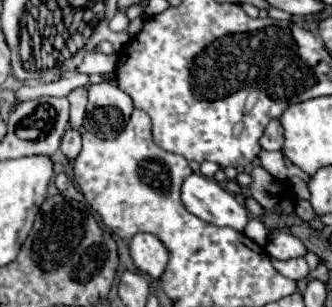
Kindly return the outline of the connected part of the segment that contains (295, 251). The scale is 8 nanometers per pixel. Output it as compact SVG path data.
M271 233L271 239L269 243L265 245L265 251L269 253L269 257L273 259L281 259L281 261L287 261L291 257L305 257L307 249L305 245L291 233Z

